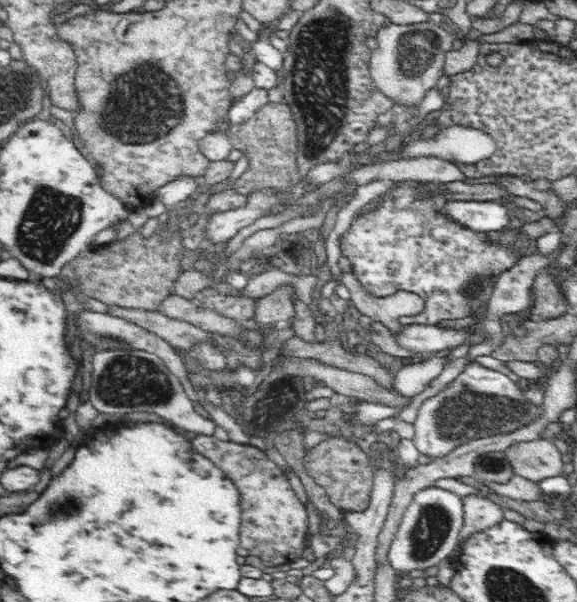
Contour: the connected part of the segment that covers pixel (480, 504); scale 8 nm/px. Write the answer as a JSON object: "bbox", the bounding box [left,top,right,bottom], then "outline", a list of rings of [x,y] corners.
{"bbox":[459,495,505,543],"outline":[[[467,495],[463,496],[464,517],[459,522],[463,526],[459,533],[459,540],[463,543],[474,533],[489,529],[491,526],[501,523],[505,520],[504,508],[494,503],[484,496]]]}

